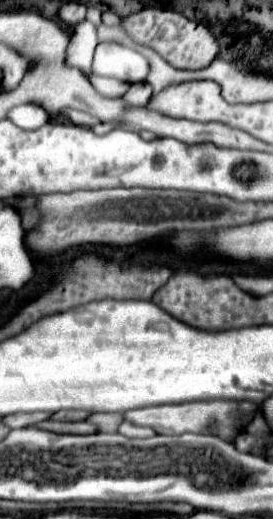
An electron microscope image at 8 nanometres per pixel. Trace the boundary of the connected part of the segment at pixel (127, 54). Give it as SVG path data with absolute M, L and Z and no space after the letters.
M99 43L91 69L95 75L101 77L115 77L125 83L139 83L145 81L149 63L131 47L119 43Z

